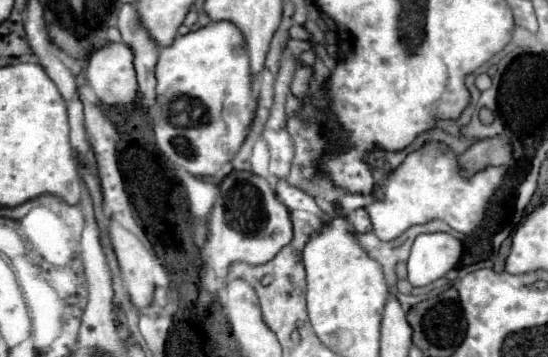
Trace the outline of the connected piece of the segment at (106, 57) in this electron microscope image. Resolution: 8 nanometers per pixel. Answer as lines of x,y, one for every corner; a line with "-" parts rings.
107,42
89,56
87,82
101,104
115,108
133,108
139,92
137,72
133,66
133,50
125,42

